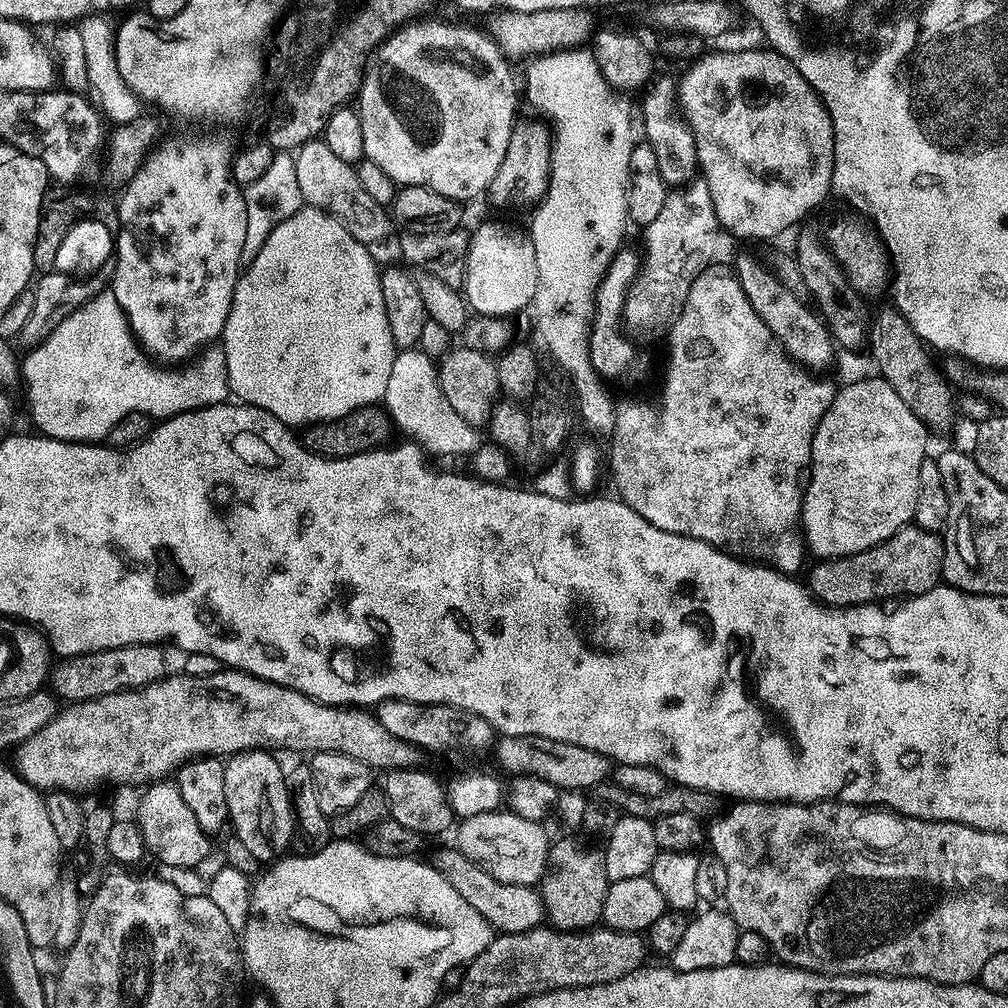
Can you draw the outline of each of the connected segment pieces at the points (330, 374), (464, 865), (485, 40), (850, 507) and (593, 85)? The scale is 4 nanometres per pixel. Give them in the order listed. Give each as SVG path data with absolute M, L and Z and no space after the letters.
M305 206L298 210L298 214L290 214L286 222L274 226L270 230L270 238L266 238L262 250L241 271L236 280L234 298L230 306L230 314L226 318L226 326L222 333L222 347L226 358L228 371L228 386L231 395L241 404L253 404L256 408L274 414L284 424L297 426L311 426L313 424L329 424L332 420L342 418L359 408L376 406L381 403L386 394L386 382L390 382L390 369L394 366L397 346L390 334L390 322L386 322L386 302L382 302L381 269L376 268L376 260L371 256L369 245L358 242L340 220L334 219L329 212L320 208Z
M440 846L435 851L440 855L440 873L444 875L446 882L450 882L450 886L454 886L454 890L458 890L458 894L462 894L462 898L466 898L466 902L470 902L470 906L474 906L474 910L478 910L478 914L482 914L497 933L529 932L531 928L539 928L545 923L544 899L535 887L498 882L498 878L486 874L482 866L470 862L470 858L466 858L466 854L459 847Z
M424 18L419 22L408 22L399 30L391 33L388 39L376 47L376 51L368 58L368 66L364 69L364 81L360 84L358 93L358 111L362 122L362 146L367 160L382 166L386 174L397 186L409 184L422 186L442 194L457 202L472 200L475 196L483 197L494 174L498 174L498 166L502 166L502 158L506 158L506 146L510 146L510 134L517 123L516 117L516 80L508 69L509 61L503 52L496 47L487 31L476 28L463 28L460 24L443 24L440 20Z
M872 374L869 380L856 380L853 384L846 385L845 388L841 387L833 398L832 405L828 407L826 414L818 422L812 439L810 475L807 477L800 505L800 522L807 551L811 555L813 552L821 561L838 560L841 556L858 554L862 550L878 546L889 540L900 528L909 527L913 523L918 506L918 470L922 470L922 462L926 458L927 452L924 451L928 448L928 436L930 437L929 429L925 428L923 422L913 414L910 406L906 406L906 402L898 398L894 386L890 386L890 382L886 382L879 375Z
M569 50L566 52L551 52L546 56L535 57L528 68L528 100L544 114L543 119L551 122L554 127L554 141L552 144L552 173L548 179L548 193L544 195L538 207L531 213L532 228L530 235L534 244L534 253L537 255L537 292L536 299L530 305L532 320L536 323L536 332L544 343L544 348L564 367L565 373L576 373L580 376L580 384L588 384L592 388L592 374L596 371L592 363L592 325L596 315L596 296L604 276L608 273L611 262L616 253L621 251L624 240L624 227L629 227L627 211L624 207L628 199L628 171L630 170L630 154L634 147L632 140L632 108L627 104L625 97L608 83L608 77L600 72L600 63L595 55L588 50Z

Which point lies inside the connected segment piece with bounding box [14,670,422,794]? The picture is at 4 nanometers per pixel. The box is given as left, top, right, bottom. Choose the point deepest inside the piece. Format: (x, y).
(136, 738)

